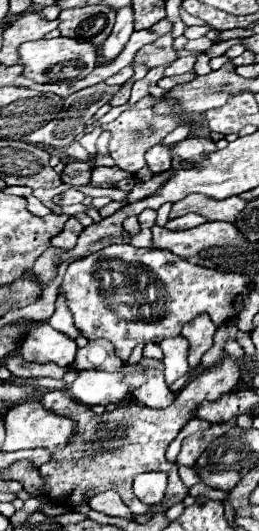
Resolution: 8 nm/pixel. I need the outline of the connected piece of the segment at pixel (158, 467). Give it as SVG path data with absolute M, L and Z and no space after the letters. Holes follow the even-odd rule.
M226 355L218 365L214 365L212 369L206 369L204 373L194 377L180 391L180 395L176 395L174 403L166 409L152 409L152 407L144 407L136 401L126 401L126 403L120 403L118 409L104 413L104 415L96 415L88 405L74 401L66 391L46 393L40 401L44 405L44 409L72 419L78 425L78 431L74 433L72 441L68 441L64 451L54 453L52 459L40 467L40 475L44 481L44 497L50 503L60 503L60 505L64 503L66 507L76 507L80 503L86 503L90 497L94 497L98 493L114 489L114 491L118 491L118 495L130 507L132 513L142 515L142 513L148 513L152 507L144 505L132 493L134 477L138 473L148 473L148 471L166 471L168 473L168 489L166 489L166 497L164 497L166 505L170 507L172 503L182 501L188 495L188 487L182 485L182 481L178 477L178 467L168 463L164 453L166 453L168 445L176 439L180 429L192 419L192 411L202 401L214 401L222 393L232 391L238 385L240 375L242 375L242 371L240 371L238 361ZM84 455L88 455L88 457L92 455L94 459L84 461Z

